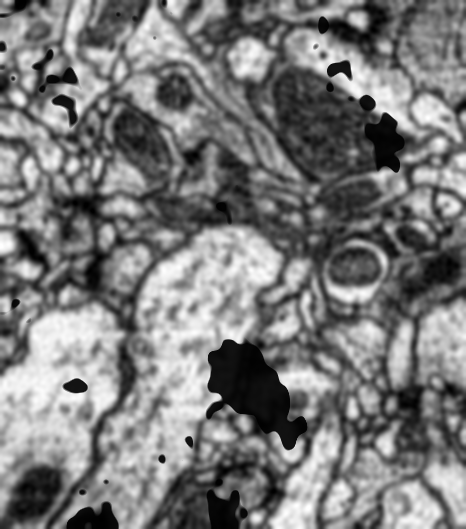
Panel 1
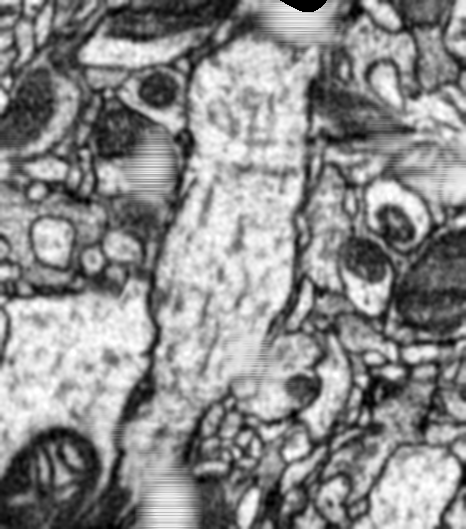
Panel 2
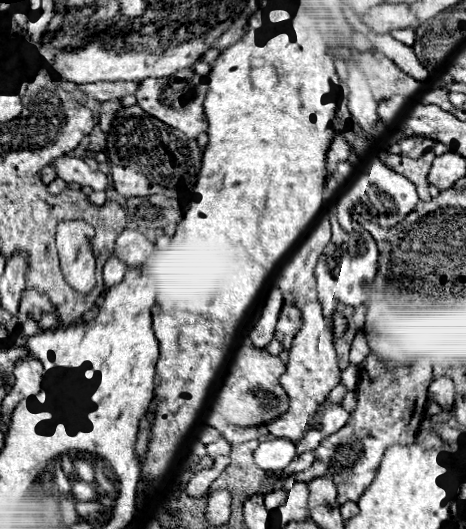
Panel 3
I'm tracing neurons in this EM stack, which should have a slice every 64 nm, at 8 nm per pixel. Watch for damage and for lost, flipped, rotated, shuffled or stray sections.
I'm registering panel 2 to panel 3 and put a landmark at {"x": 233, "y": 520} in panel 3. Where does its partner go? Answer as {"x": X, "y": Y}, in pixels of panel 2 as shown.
{"x": 261, "y": 519}

